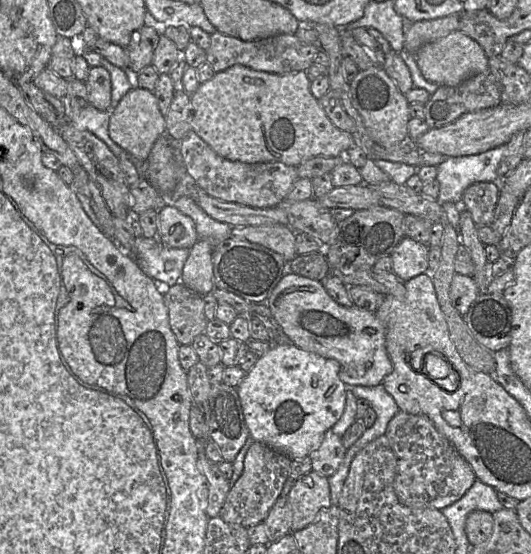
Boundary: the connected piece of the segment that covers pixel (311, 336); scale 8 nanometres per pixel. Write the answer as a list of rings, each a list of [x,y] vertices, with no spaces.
[[[291,271],[280,279],[266,304],[275,320],[299,348],[340,363],[339,377],[347,386],[373,387],[393,370],[386,350],[386,328],[374,312],[338,304],[322,282]]]

